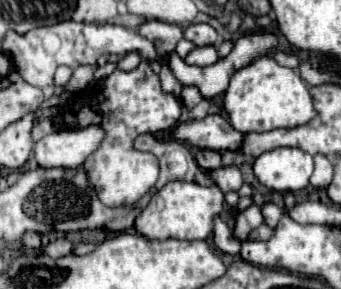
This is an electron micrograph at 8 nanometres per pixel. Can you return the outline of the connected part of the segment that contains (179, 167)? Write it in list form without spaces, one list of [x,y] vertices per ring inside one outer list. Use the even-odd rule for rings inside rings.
[[[142,134],[134,140],[134,148],[152,152],[158,158],[160,180],[156,184],[156,190],[170,180],[186,180],[186,182],[196,182],[200,186],[210,184],[210,178],[196,164],[192,152],[180,142],[162,142],[152,134]]]

